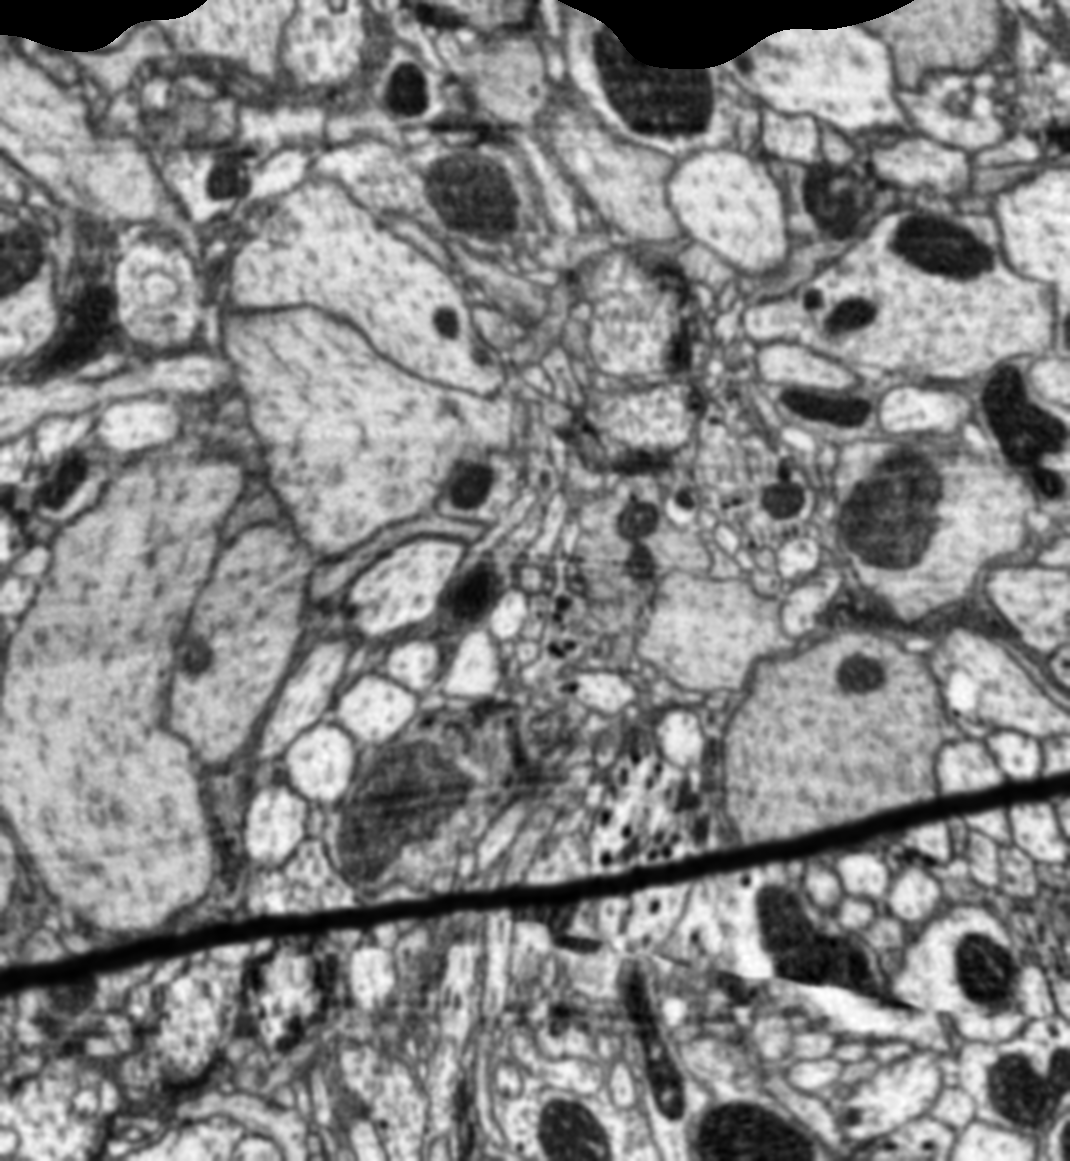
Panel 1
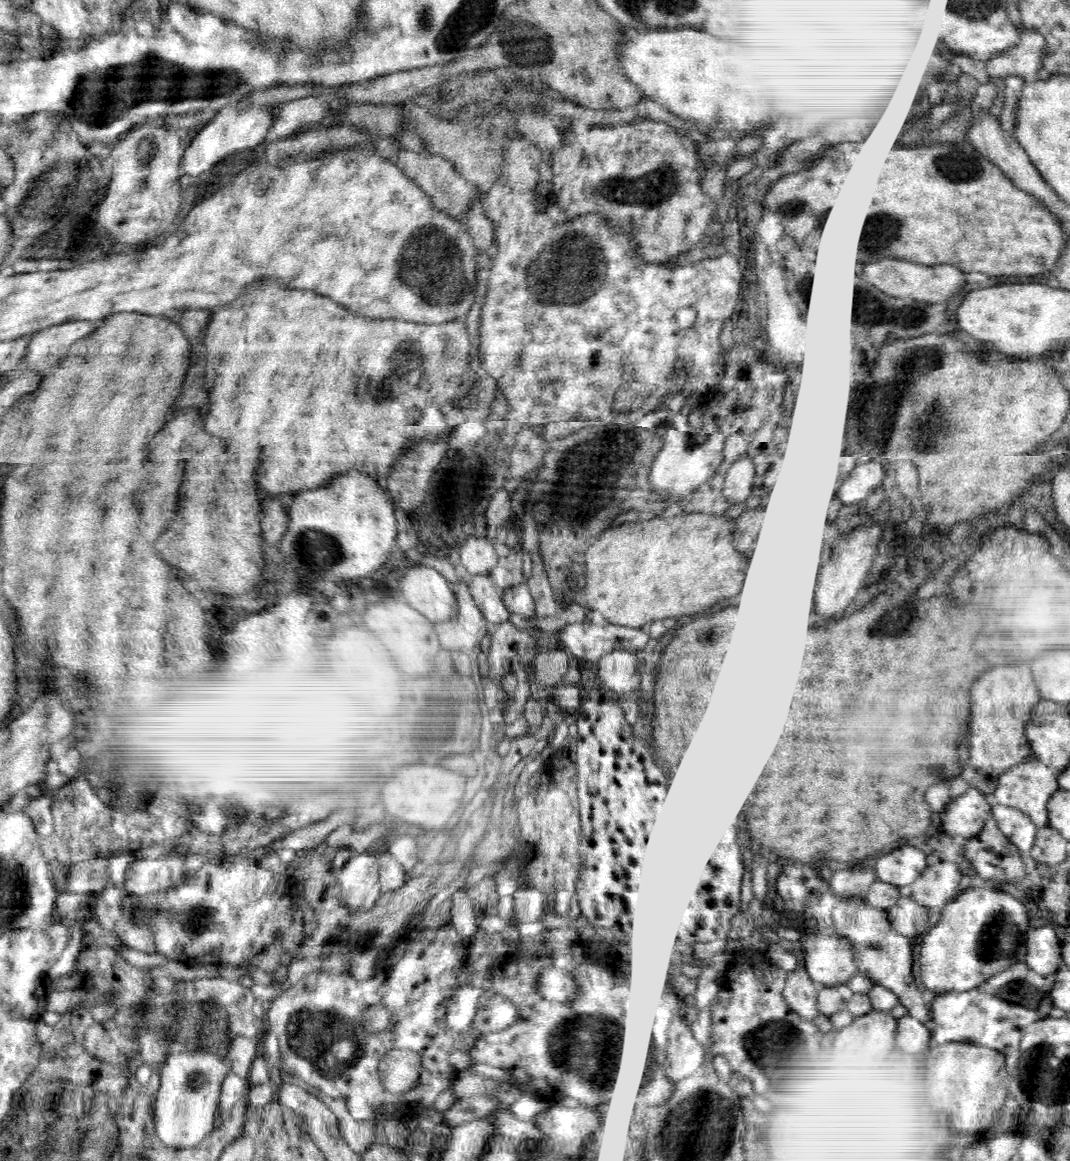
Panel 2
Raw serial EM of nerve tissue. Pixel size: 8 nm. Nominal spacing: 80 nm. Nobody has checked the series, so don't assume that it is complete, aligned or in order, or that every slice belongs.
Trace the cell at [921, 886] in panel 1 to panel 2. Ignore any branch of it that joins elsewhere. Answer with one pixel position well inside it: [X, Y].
[936, 887]

